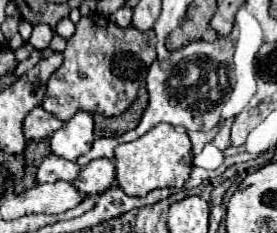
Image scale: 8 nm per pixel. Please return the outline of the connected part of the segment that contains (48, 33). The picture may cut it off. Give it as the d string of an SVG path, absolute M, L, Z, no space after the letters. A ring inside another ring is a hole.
M40 23L38 27L34 27L30 43L34 45L34 49L46 49L50 45L50 41L52 41L52 35L54 35L52 29L46 27L44 23Z

